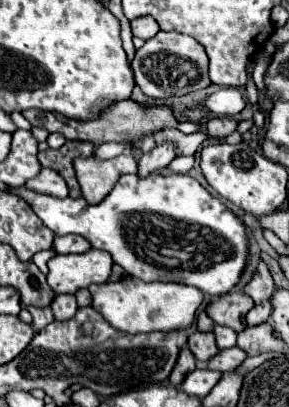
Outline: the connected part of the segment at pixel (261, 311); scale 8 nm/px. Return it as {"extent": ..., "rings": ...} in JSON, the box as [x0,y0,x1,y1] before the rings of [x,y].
{"extent":[245,301,271,325],"rings":[[[263,301],[263,303],[257,303],[245,317],[247,325],[259,325],[259,323],[265,323],[271,315],[271,303],[269,301]]]}

